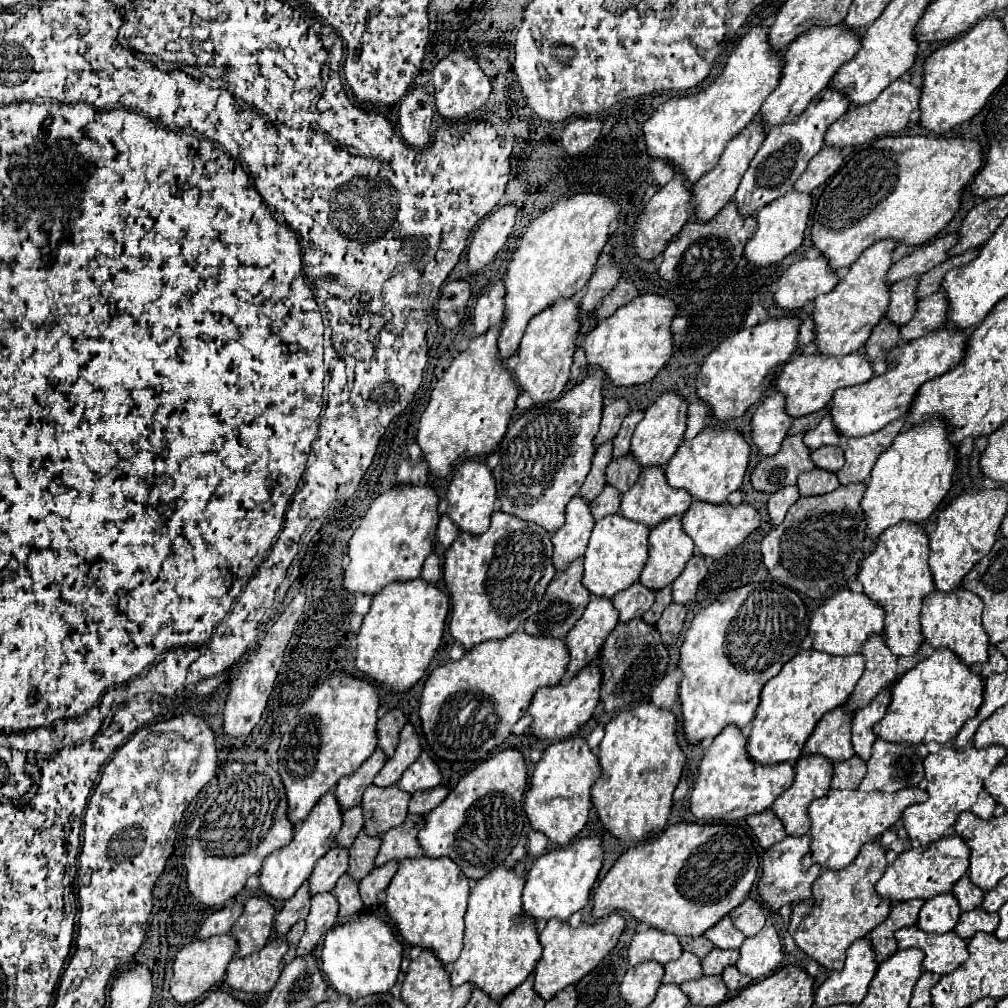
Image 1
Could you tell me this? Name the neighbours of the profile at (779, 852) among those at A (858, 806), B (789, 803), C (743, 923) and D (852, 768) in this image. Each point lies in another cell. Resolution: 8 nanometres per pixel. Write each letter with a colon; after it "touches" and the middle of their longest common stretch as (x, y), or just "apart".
A: touches (806, 853)
B: touches (798, 835)
C: touches (765, 907)
D: apart

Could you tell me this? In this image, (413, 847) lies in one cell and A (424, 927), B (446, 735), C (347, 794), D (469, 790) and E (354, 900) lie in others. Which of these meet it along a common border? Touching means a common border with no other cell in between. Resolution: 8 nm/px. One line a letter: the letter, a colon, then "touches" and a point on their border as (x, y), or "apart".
A: touches (411, 857)
B: apart
C: apart
D: touches (417, 836)
E: apart

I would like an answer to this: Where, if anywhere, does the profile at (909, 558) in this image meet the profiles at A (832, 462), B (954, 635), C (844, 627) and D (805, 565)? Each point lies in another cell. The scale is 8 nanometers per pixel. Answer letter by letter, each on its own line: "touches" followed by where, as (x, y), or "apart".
A: apart
B: touches (920, 614)
C: touches (879, 605)
D: touches (859, 566)

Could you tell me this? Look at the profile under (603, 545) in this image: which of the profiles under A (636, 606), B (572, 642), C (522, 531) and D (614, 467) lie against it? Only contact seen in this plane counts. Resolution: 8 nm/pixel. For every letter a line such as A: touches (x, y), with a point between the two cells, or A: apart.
A: touches (624, 589)
B: touches (601, 596)
C: apart
D: apart

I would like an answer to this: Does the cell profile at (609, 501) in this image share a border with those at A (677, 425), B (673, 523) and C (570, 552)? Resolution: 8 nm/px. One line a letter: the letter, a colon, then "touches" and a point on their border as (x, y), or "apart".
A: apart
B: apart
C: touches (591, 512)

